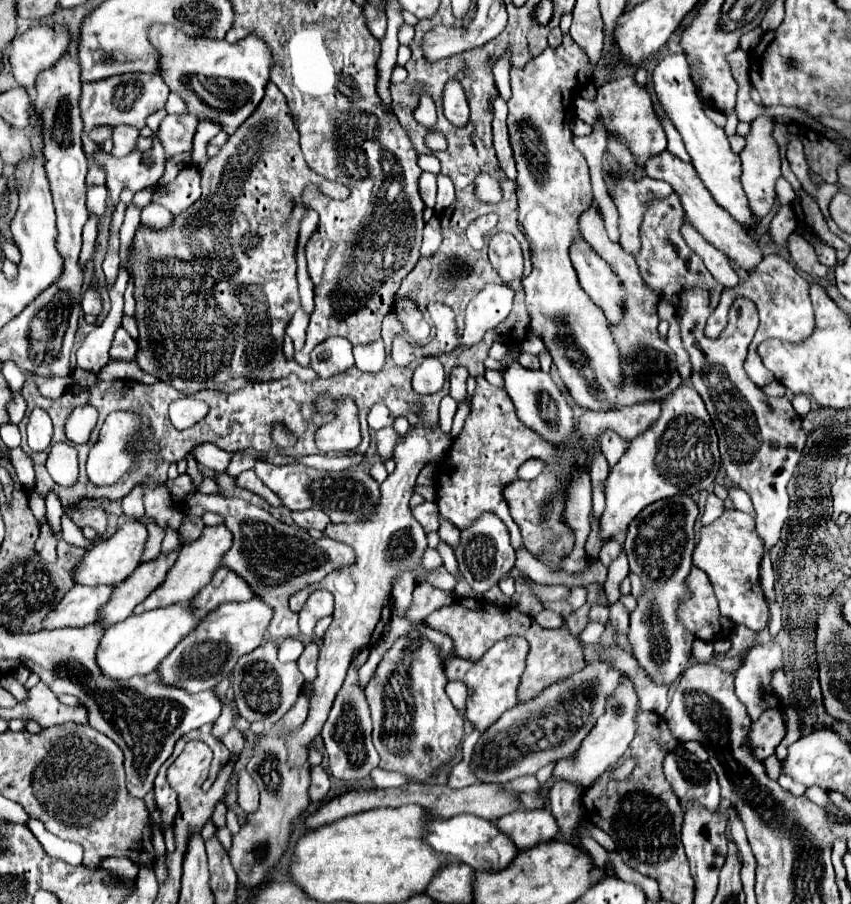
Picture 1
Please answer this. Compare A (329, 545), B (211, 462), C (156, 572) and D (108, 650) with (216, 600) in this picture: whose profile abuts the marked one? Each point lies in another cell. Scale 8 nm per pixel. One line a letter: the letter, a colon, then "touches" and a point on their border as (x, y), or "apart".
A: touches (241, 577)
B: apart
C: apart
D: touches (195, 609)

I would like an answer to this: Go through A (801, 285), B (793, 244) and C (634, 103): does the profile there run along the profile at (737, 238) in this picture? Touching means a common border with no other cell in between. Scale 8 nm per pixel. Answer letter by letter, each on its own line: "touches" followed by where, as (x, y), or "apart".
A: touches (756, 264)
B: apart
C: touches (652, 156)

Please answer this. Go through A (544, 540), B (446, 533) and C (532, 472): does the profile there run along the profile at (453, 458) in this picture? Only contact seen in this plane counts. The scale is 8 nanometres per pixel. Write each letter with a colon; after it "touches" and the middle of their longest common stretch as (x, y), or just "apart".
A: touches (510, 512)
B: touches (450, 521)
C: touches (525, 461)

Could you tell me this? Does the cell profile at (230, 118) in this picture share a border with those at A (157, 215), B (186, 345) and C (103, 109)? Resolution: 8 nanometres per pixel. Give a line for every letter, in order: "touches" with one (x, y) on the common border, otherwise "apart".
A: apart
B: touches (252, 112)
C: touches (165, 83)

